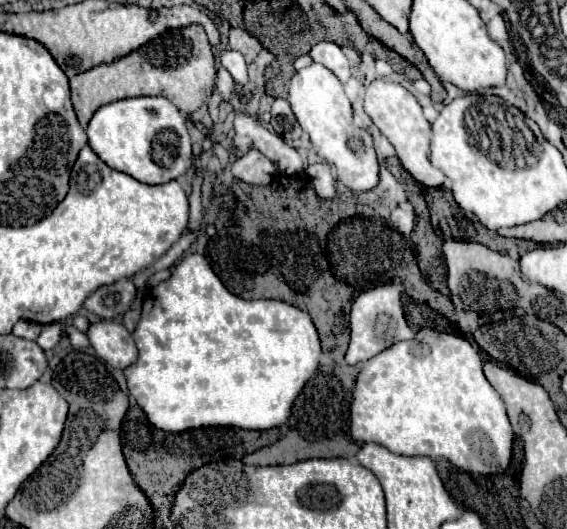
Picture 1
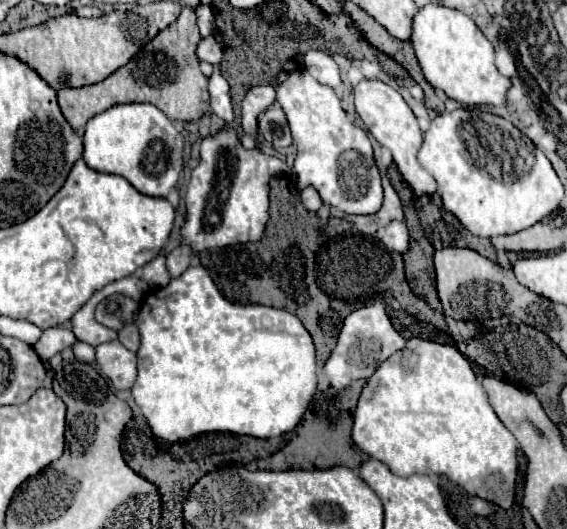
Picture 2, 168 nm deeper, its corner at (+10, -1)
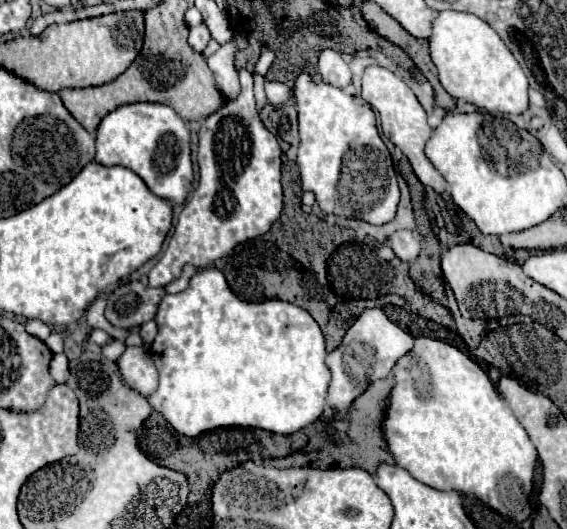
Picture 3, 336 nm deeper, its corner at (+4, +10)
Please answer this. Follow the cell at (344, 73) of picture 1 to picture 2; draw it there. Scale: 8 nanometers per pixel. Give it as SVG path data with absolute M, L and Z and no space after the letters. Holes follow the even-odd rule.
M311 49L305 53L305 69L319 81L319 83L325 83L333 89L337 89L341 85L341 73L339 73L339 67L337 63L333 61L333 57L325 51L317 51L317 49Z

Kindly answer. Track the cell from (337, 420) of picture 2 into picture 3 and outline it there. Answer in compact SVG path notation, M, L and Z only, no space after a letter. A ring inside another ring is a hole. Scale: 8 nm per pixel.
M393 376L383 378L383 380L375 380L365 392L363 396L359 396L351 408L349 408L349 440L345 444L329 444L325 436L309 436L309 444L285 458L275 458L275 460L267 460L267 466L273 468L363 468L369 474L377 472L379 464L395 464L389 448L387 448L387 440L383 436L381 430L381 422L385 416L385 408L387 408L387 400L391 394L391 388L395 386Z

